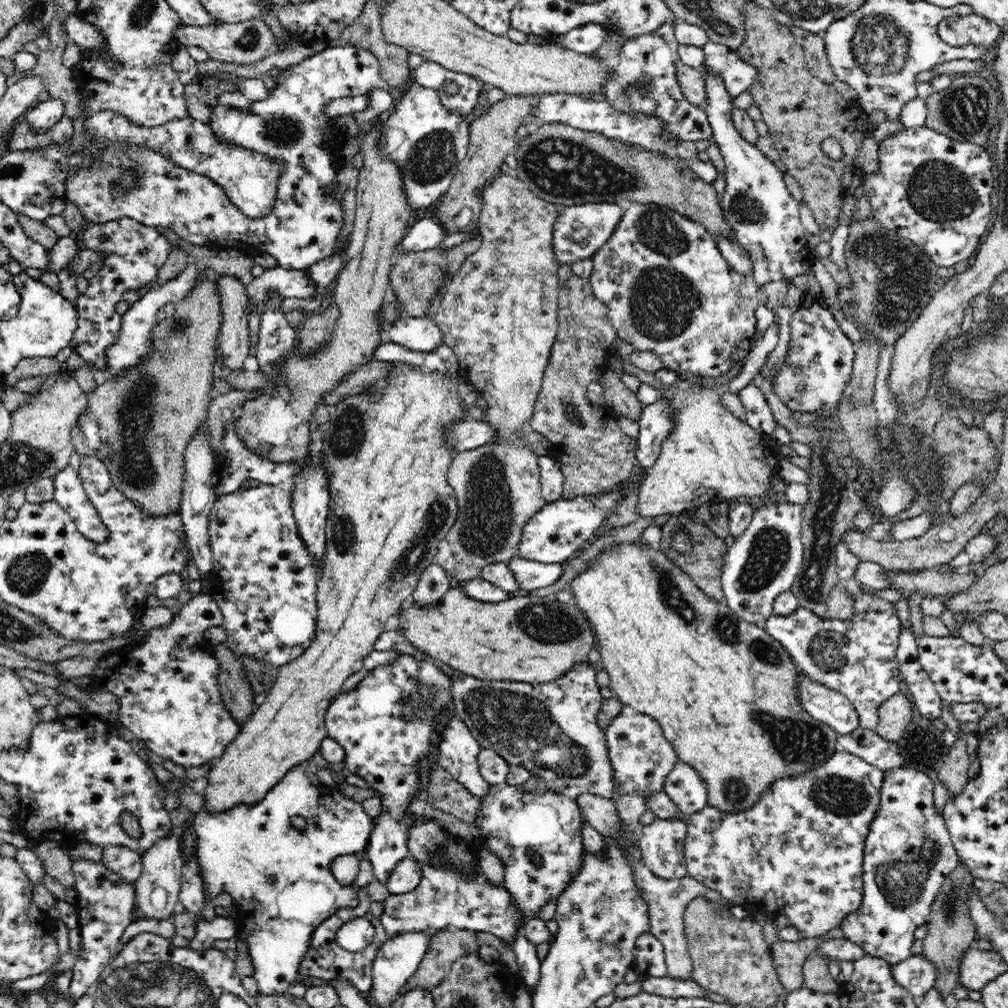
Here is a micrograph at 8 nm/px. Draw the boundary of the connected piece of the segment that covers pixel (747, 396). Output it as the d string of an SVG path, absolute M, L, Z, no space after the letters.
M752 382L739 390L737 395L746 410L747 424L759 433L771 436L777 428L777 423L762 390Z

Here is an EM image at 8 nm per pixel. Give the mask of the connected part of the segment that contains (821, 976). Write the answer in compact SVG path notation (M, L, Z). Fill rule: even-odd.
M813 952L803 965L804 986L814 992L836 993L839 990L835 978L829 972L829 960Z

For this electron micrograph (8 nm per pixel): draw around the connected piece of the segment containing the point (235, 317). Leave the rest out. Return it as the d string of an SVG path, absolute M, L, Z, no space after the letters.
M216 275L216 289L222 311L217 350L226 366L225 370L238 372L245 368L244 360L250 354L249 313L246 310L251 302L245 285L236 276Z

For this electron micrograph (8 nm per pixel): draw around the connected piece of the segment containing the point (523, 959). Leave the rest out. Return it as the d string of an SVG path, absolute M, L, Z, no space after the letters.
M524 923L521 925L517 936L512 942L512 949L520 967L519 976L523 978L525 985L530 988L531 995L540 978L541 961L538 959L536 945L532 944L523 934Z

